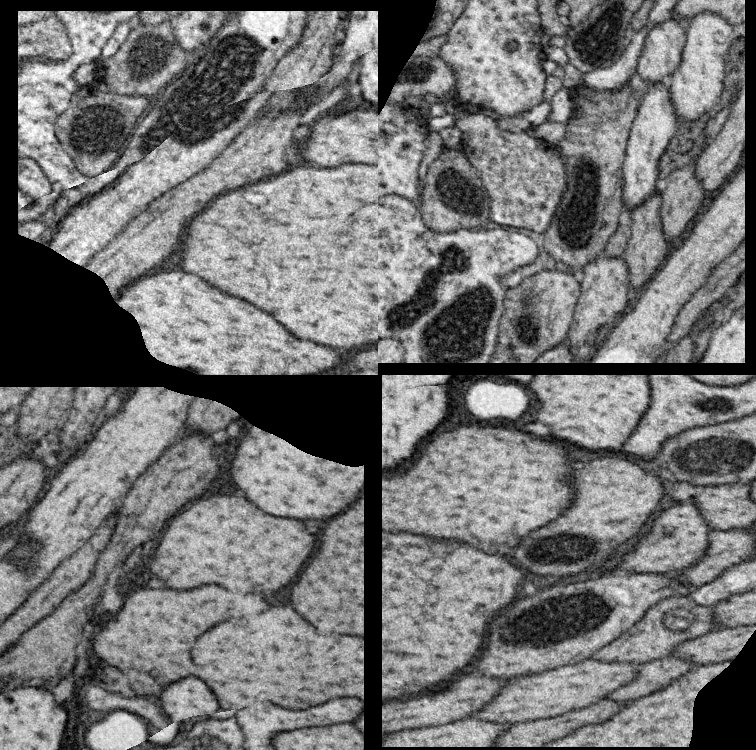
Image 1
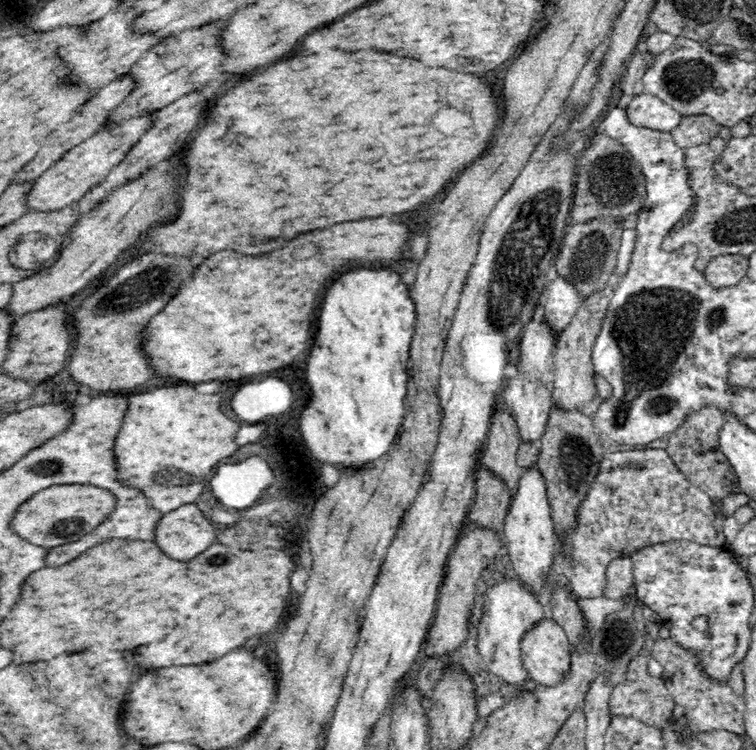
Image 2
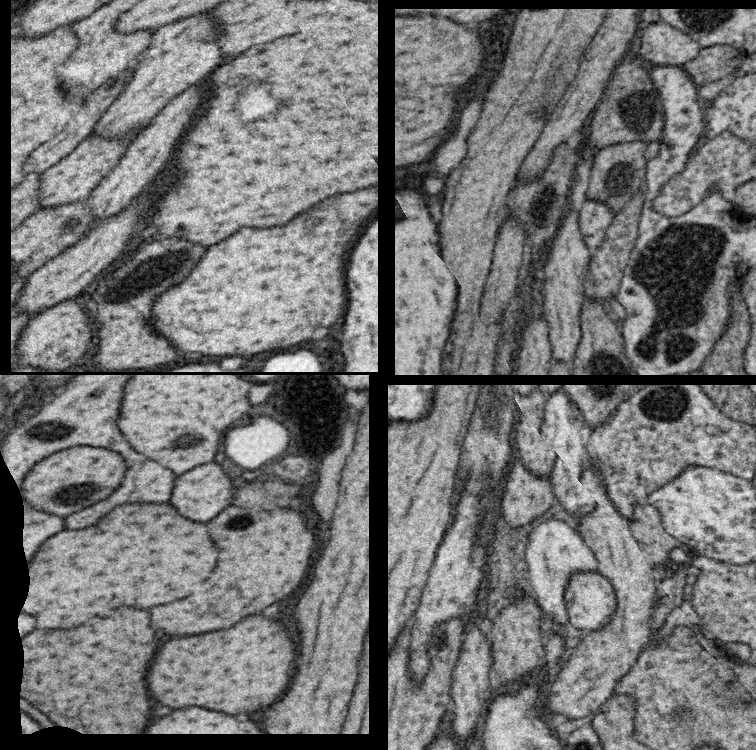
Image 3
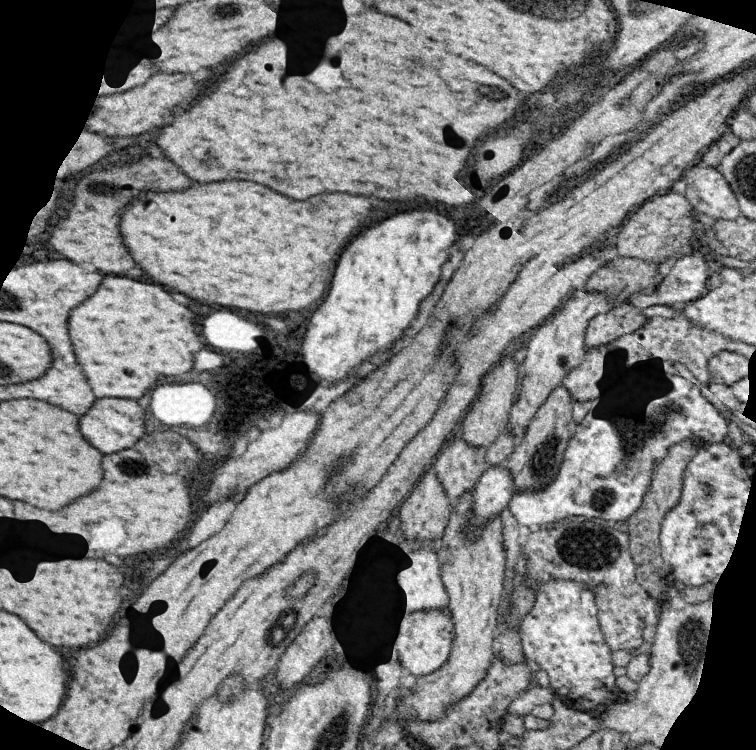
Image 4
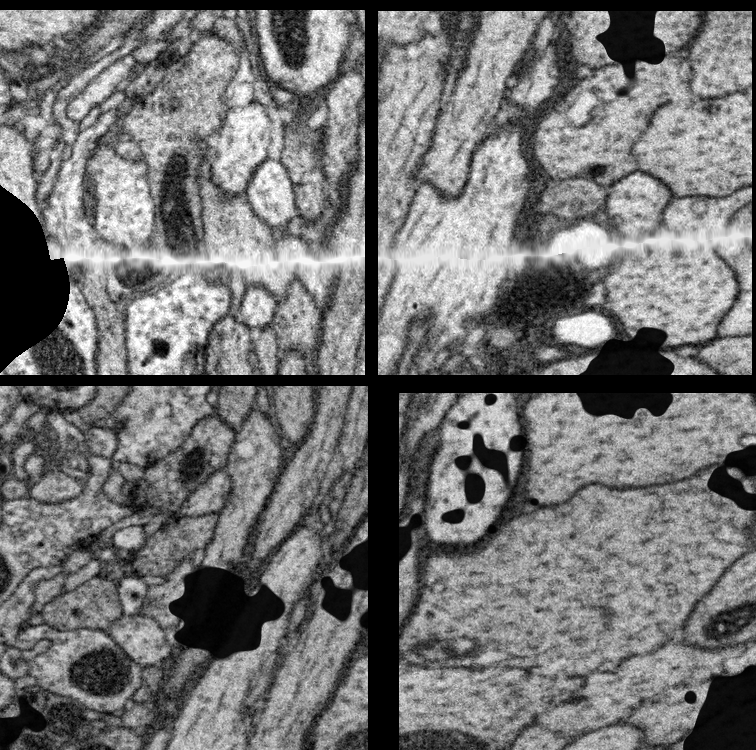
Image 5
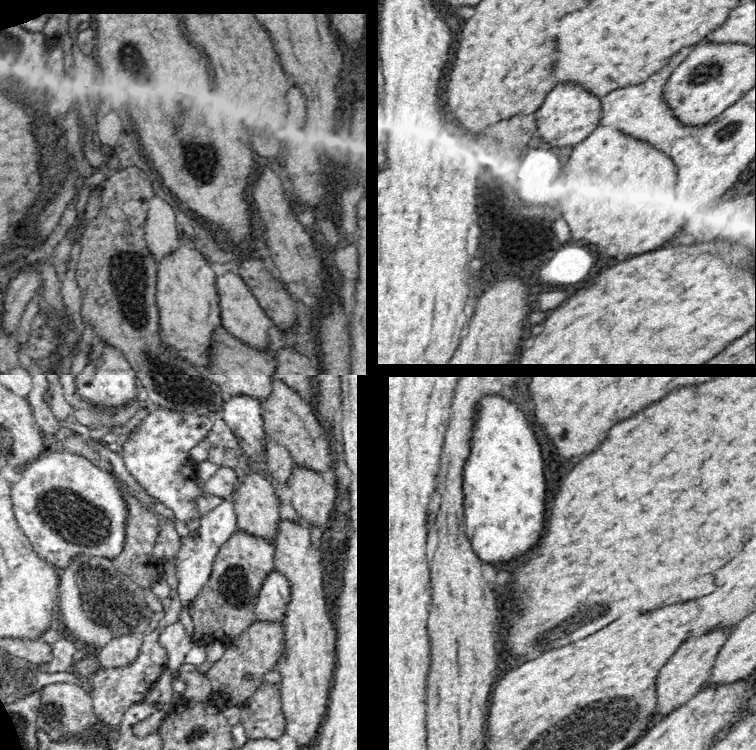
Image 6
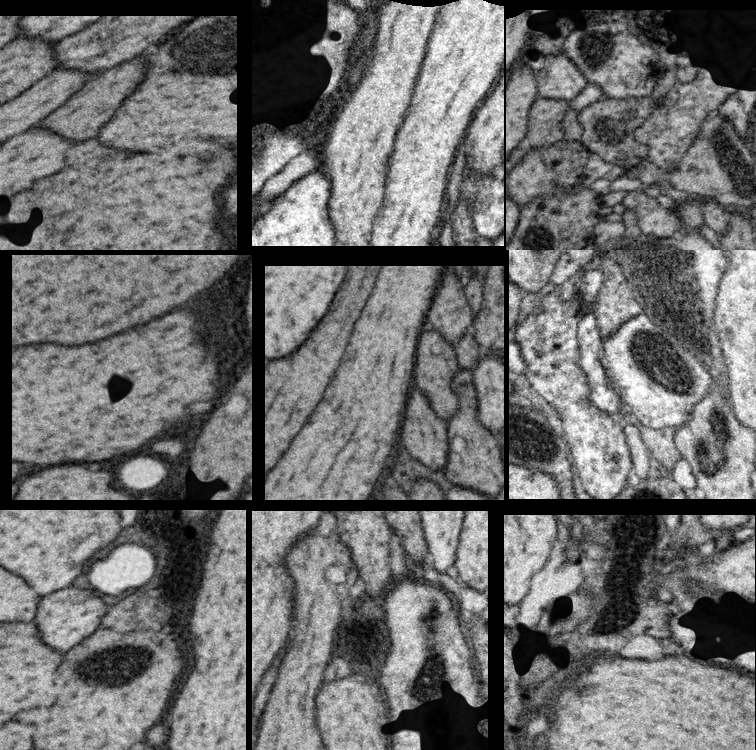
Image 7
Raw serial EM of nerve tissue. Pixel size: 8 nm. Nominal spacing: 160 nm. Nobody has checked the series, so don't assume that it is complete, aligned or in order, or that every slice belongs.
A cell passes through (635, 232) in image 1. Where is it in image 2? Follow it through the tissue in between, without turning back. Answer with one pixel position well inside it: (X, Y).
(499, 452)

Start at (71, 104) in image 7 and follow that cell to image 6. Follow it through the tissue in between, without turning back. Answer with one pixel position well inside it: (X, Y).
(688, 669)

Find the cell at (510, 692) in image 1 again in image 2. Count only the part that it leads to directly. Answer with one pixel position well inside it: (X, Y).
(64, 185)

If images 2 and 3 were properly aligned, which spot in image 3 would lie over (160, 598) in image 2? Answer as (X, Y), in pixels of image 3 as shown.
(196, 554)

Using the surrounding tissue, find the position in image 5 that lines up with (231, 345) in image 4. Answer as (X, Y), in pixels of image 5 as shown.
(558, 322)

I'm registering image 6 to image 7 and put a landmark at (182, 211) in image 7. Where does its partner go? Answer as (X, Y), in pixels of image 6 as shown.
(612, 547)

